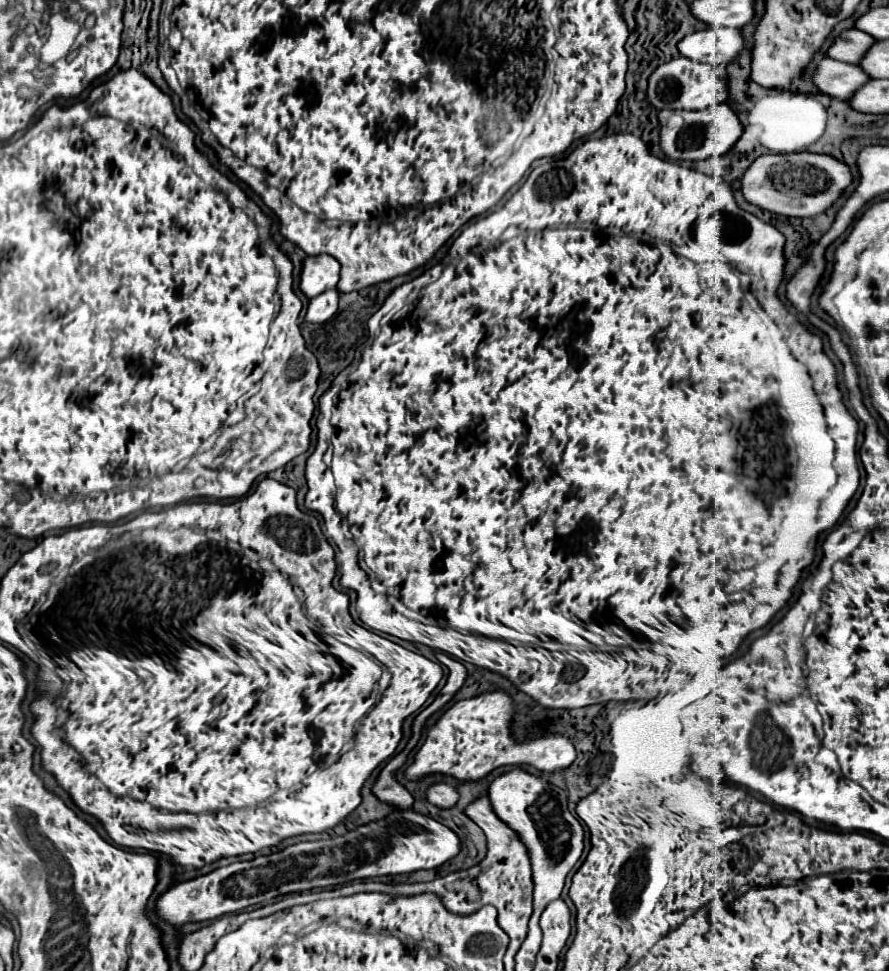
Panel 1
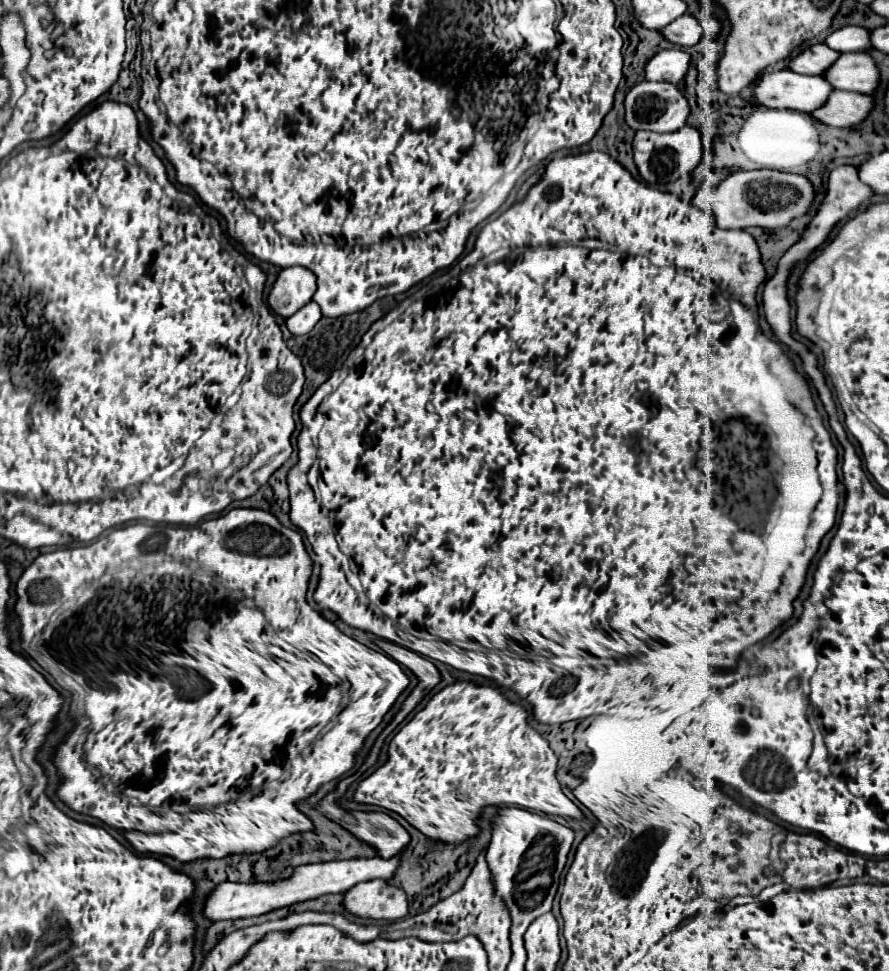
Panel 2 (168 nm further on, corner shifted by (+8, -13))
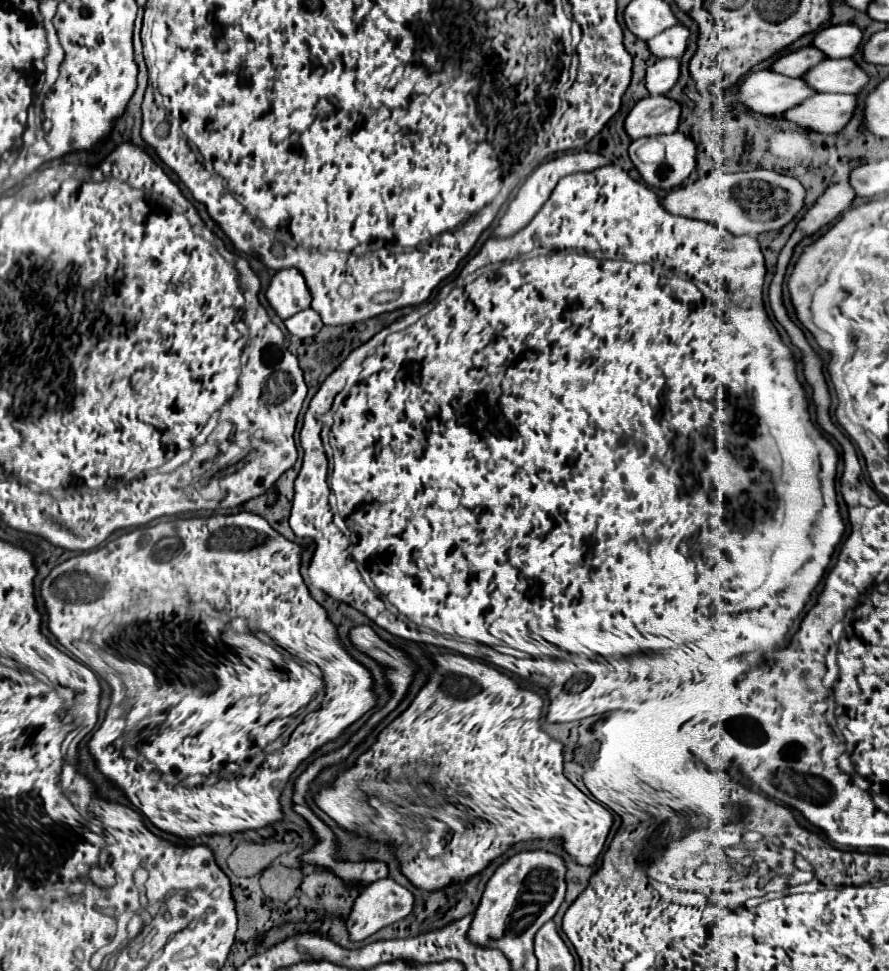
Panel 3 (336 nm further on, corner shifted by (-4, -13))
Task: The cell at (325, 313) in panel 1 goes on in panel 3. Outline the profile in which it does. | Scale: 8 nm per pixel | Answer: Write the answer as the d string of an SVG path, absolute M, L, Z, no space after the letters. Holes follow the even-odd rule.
M306 308L306 310L290 316L288 320L284 320L284 324L286 324L286 330L298 338L310 338L322 328L322 320L312 308Z

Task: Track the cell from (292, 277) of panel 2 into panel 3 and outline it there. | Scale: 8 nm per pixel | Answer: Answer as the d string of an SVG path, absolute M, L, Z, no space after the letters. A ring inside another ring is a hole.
M286 268L274 274L266 290L266 300L282 320L310 306L306 282L296 268Z

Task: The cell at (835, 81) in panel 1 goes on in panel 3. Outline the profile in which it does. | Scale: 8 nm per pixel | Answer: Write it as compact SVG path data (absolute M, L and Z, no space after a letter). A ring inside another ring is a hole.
M770 70L750 72L738 86L738 102L758 114L778 114L794 108L814 90L802 78L786 78Z

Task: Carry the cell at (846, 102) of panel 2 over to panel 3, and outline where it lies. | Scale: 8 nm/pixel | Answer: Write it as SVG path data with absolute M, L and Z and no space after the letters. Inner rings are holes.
M816 94L778 116L818 134L836 134L852 118L854 108L856 108L856 96Z

